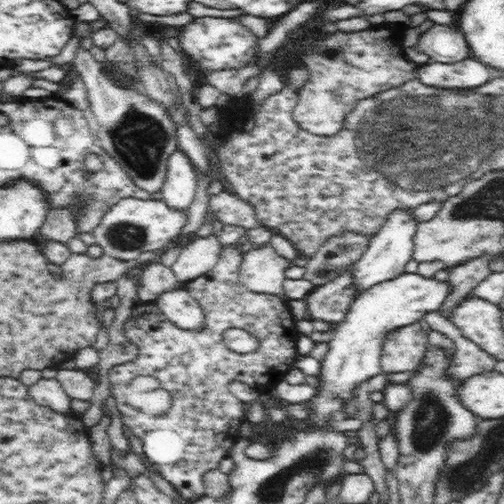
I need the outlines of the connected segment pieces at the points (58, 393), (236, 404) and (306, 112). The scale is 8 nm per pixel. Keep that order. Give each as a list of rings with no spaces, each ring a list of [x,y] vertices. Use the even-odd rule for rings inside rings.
[[[41,377],[27,386],[29,395],[38,405],[44,405],[52,411],[71,414],[70,399],[62,385],[55,378]]]
[[[229,244],[222,248],[217,265],[206,275],[189,281],[188,289],[192,297],[199,301],[204,311],[204,328],[200,330],[184,330],[169,322],[157,307],[155,302],[137,302],[132,307],[132,314],[124,324],[124,334],[134,346],[137,354],[131,362],[122,362],[108,367],[107,377],[111,385],[124,391],[138,376],[149,376],[158,382],[160,388],[167,390],[171,396],[171,406],[166,411],[166,422],[158,430],[148,430],[142,438],[144,454],[162,478],[172,485],[181,501],[194,500],[206,494],[206,487],[202,475],[210,469],[216,469],[220,459],[234,456],[241,445],[240,425],[245,422],[245,414],[251,403],[239,400],[232,395],[232,380],[240,380],[249,384],[254,390],[266,390],[284,381],[284,374],[293,367],[296,352],[296,337],[299,332],[292,318],[288,303],[276,295],[253,294],[240,282],[240,263],[244,253],[240,251],[240,244]],[[228,328],[245,330],[257,340],[257,347],[247,353],[230,350],[225,344],[222,334]],[[156,436],[172,438],[166,444],[182,444],[184,448],[162,448],[162,442],[156,442]]]
[[[386,25],[355,32],[338,31],[316,44],[318,48],[310,48],[310,54],[304,56],[310,76],[299,92],[298,106],[292,112],[294,121],[310,133],[334,135],[344,126],[344,117],[362,99],[416,80],[418,65],[405,56],[398,33]]]

